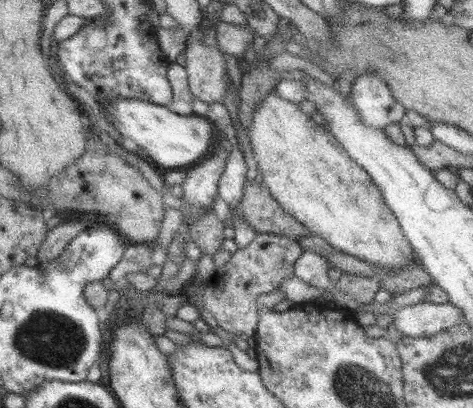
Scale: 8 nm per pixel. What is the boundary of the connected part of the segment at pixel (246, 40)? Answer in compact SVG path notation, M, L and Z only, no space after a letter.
M219 21L216 24L216 42L222 52L232 54L234 57L245 56L244 52L250 42L253 42L254 32L246 29L246 25L235 25Z

